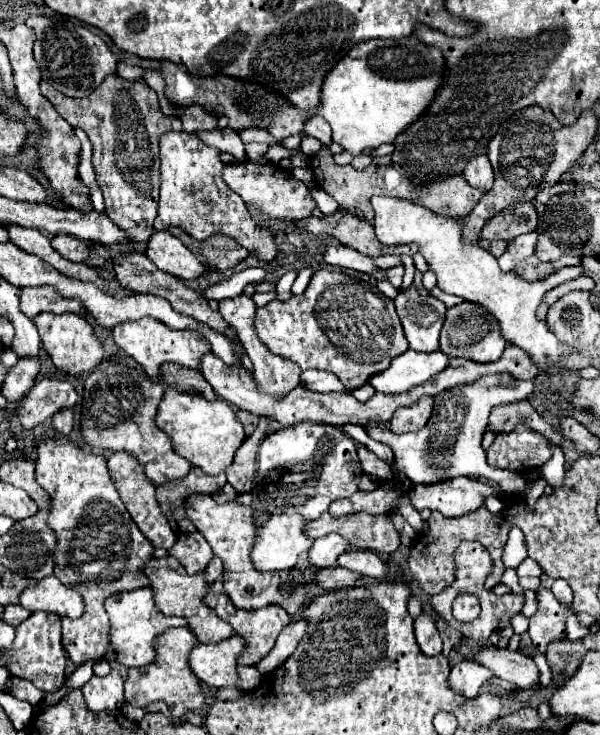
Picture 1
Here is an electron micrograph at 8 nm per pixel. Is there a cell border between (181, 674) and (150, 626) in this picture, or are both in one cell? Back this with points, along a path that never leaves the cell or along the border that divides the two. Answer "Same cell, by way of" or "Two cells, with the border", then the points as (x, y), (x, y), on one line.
Two cells, with the border (129, 668), (144, 667), (144, 665), (153, 663), (156, 660), (155, 640), (161, 634), (164, 634), (164, 631), (187, 626)

